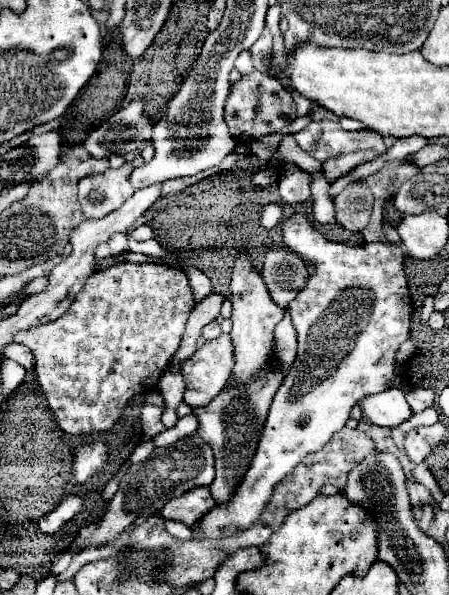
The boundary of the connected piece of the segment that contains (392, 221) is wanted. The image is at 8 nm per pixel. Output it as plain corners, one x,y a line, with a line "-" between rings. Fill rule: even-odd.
394,192
388,194
388,200
386,200
386,204
382,206
382,210
384,210
384,218
382,218
382,222
384,222
384,224
390,224
390,226
394,226
394,228
396,228
398,222
404,218
404,214
398,212
396,206
394,206

